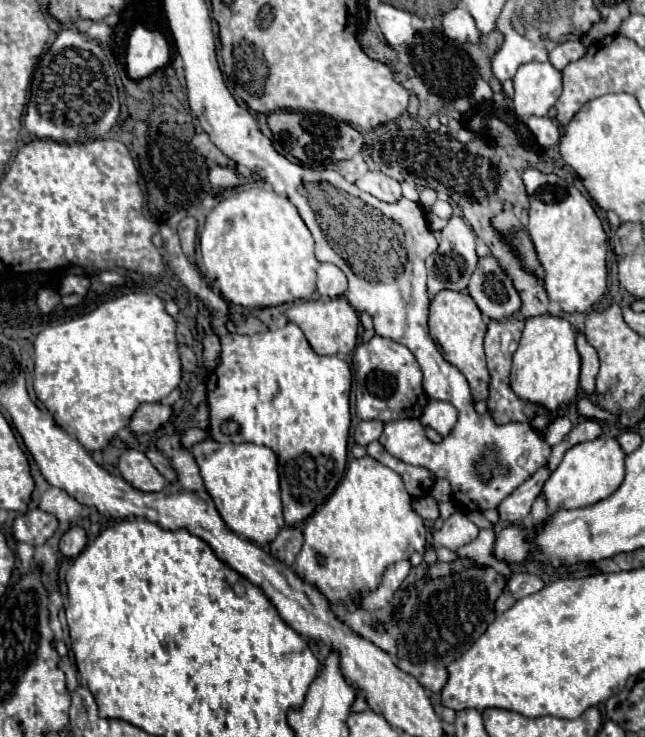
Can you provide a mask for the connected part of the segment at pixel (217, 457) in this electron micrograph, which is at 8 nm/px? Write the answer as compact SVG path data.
M206 439L192 447L194 459L210 497L216 503L224 523L236 533L258 545L274 541L276 533L284 527L282 499L278 485L278 461L272 449L252 443L216 443Z

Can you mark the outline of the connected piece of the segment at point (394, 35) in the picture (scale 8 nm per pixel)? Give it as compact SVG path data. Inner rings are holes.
M382 3L376 11L376 21L390 47L398 47L414 41L416 31L412 29L412 15L408 11Z

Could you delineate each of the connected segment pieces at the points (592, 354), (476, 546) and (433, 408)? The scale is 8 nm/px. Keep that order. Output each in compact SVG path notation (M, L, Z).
M578 333L576 345L578 345L578 353L582 357L580 389L584 391L584 395L594 395L594 391L596 391L596 375L598 375L598 355L596 355L596 349L592 349L592 345L588 345L588 341L584 339L582 333Z
M482 529L474 541L462 545L456 553L460 557L480 557L482 565L494 567L498 573L504 573L504 577L510 577L510 573L512 573L510 567L506 563L494 559L492 547L494 547L494 531L492 529Z
M430 401L420 417L420 423L436 429L442 437L446 437L456 425L456 409L446 401Z

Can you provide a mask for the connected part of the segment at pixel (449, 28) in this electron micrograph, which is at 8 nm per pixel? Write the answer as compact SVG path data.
M454 7L452 11L442 15L442 29L448 37L452 37L458 43L464 43L464 41L476 43L480 37L480 31L476 29L472 15L460 7Z

